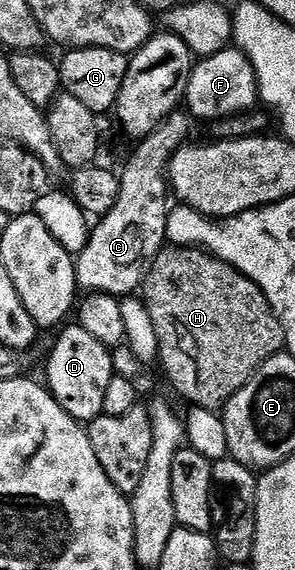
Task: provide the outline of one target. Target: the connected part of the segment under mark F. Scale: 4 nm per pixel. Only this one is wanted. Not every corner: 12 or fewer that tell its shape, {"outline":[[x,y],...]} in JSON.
{"outline":[[237,47],[201,58],[184,96],[191,118],[230,119],[259,101]]}

